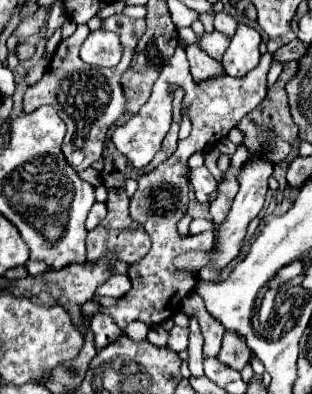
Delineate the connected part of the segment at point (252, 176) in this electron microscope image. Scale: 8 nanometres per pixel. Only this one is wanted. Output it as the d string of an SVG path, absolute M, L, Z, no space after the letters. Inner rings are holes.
M253 155L249 157L249 161L241 167L241 173L239 173L239 193L231 205L231 211L227 215L227 219L223 221L223 227L219 227L215 231L215 245L209 253L201 253L201 251L189 251L189 253L183 253L179 257L175 257L175 269L179 271L193 271L193 273L199 273L201 269L205 267L213 267L213 269L223 269L227 267L229 261L233 261L243 245L243 239L245 239L245 231L247 231L247 225L253 217L259 215L259 211L263 209L263 203L265 203L265 195L267 195L267 179L271 177L273 173L273 167L269 161L263 161L261 157Z

